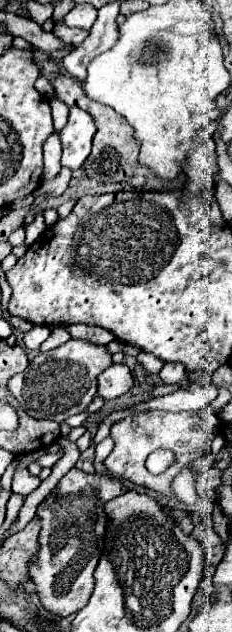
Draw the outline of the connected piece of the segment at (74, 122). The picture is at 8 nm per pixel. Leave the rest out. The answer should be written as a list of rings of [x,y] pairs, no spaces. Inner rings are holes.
[[[73,106],[67,126],[61,130],[59,140],[63,148],[61,164],[69,170],[83,168],[87,156],[91,154],[91,140],[95,134],[95,122],[89,112]]]

